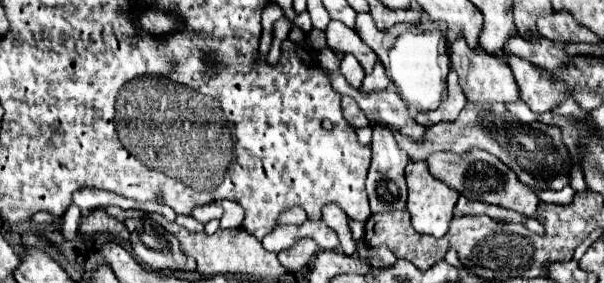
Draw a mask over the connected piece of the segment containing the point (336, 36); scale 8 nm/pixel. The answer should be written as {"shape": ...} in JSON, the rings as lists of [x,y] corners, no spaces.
{"shape":[[[330,21],[328,31],[326,31],[326,37],[328,37],[330,49],[336,49],[336,51],[344,51],[344,53],[354,55],[354,57],[358,59],[358,63],[364,67],[364,71],[366,71],[366,73],[372,73],[374,63],[376,63],[376,55],[374,55],[372,49],[370,49],[356,33],[352,33],[344,23]]]}

